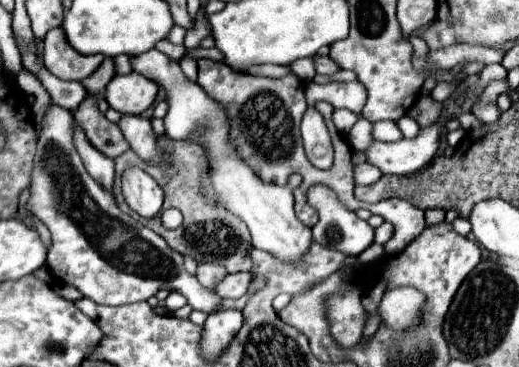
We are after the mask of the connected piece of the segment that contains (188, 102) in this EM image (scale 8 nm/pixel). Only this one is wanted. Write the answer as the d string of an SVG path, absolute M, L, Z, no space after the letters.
M157 49L135 55L131 63L137 73L141 73L143 77L155 81L159 87L165 89L165 101L169 105L167 115L163 119L165 135L171 139L195 139L207 151L211 185L219 201L225 205L225 209L247 223L251 231L253 247L269 251L285 263L297 263L313 241L311 229L295 217L291 189L265 183L243 161L243 157L239 155L239 151L235 149L229 137L229 119L227 119L225 107L219 101L213 101L213 97L207 97L201 85L195 85L195 81L183 75L177 61L169 59L163 53L157 53Z

